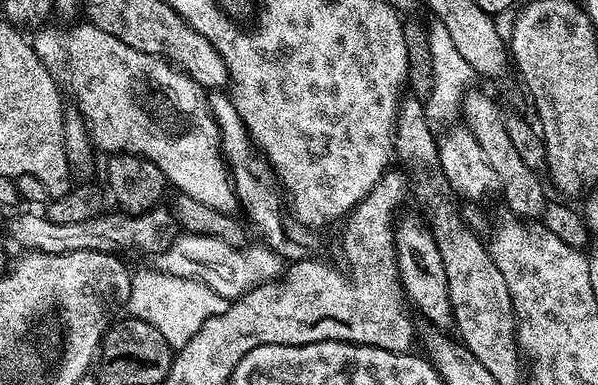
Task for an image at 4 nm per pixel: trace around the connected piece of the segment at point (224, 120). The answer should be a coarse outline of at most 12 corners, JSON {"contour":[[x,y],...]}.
{"contour":[[231,94],[210,95],[237,204],[281,257],[315,256],[293,245],[281,196],[250,167],[254,147]]}

